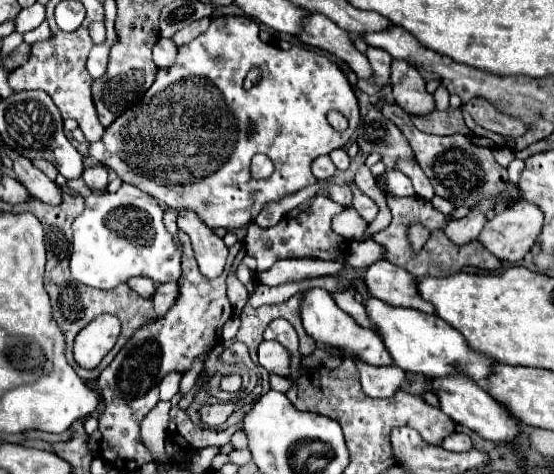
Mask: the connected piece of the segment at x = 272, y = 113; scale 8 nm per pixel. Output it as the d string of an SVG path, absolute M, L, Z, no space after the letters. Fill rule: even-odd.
M217 17L203 35L181 45L175 63L157 71L157 79L143 99L119 115L99 141L89 145L89 157L113 169L125 183L139 187L159 203L175 211L189 207L207 227L225 227L233 231L255 221L267 201L281 199L301 187L317 183L311 173L311 163L319 155L341 149L357 125L357 97L347 77L333 61L301 45L283 51L263 43L259 39L257 23L249 17ZM253 67L261 71L261 79L245 91L243 79ZM331 109L337 109L347 117L347 131L339 133L327 123L327 113ZM257 153L263 153L273 161L273 175L259 181L249 173L251 159Z

